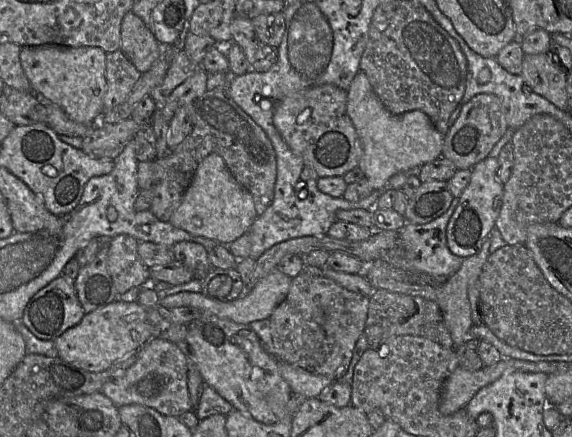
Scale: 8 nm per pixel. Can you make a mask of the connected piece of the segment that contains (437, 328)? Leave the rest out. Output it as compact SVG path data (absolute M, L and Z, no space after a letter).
M374 289L369 299L364 334L370 348L376 349L393 336L416 335L431 339L441 346L456 352L456 344L445 325L441 309L435 301L421 296L391 292L386 289Z

